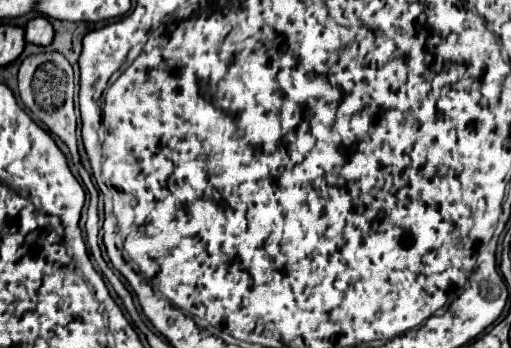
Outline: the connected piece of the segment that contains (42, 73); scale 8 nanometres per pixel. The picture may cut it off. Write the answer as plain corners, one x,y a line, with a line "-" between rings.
52,50
52,52
40,52
40,54
30,54
22,60
20,64
20,70
18,70
18,92
20,92
20,100
24,102
24,106
36,116
40,118
68,148
70,148
70,154
72,154
72,162
76,166
76,170
80,172
84,185
87,188
90,196
90,204
88,208
88,218
85,224
86,230
86,242
90,248
90,253
94,256
100,272
108,278
108,282
112,284
112,288
116,290
116,294
120,296
124,308
128,310
132,322
144,330
142,326
142,316
138,314
134,302
132,302
132,294
128,292
128,288
124,286
124,282
116,276
116,272
106,264
104,258
102,258
102,252
98,244
98,233
100,230
99,215
98,215
98,200
99,191
96,186
90,180
90,174
84,170
84,166
80,164
80,154
76,150
76,114
74,114
74,72
72,72
72,66
70,62
66,60
66,56
62,56
62,52
58,50

